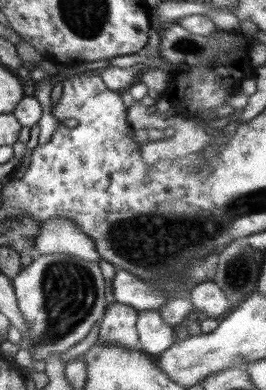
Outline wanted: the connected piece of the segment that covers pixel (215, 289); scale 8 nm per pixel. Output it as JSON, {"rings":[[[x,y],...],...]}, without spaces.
{"rings":[[[211,280],[191,288],[187,297],[194,305],[195,311],[203,311],[208,318],[212,319],[224,315],[231,307],[223,289]]]}

